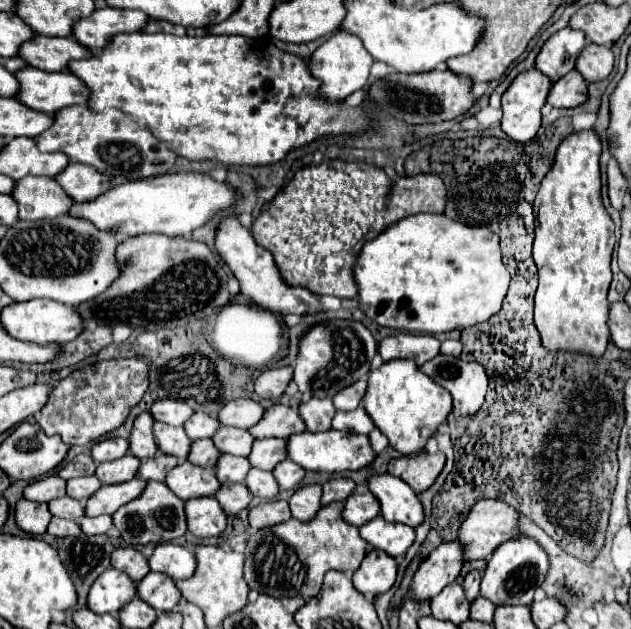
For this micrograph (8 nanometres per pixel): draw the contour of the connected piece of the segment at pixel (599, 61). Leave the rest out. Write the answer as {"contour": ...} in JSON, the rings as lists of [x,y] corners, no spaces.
{"contour":[[[588,44],[576,60],[576,70],[584,76],[586,82],[600,82],[608,78],[612,66],[614,66],[612,50],[598,44]]]}

